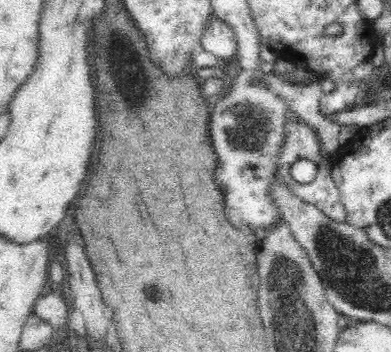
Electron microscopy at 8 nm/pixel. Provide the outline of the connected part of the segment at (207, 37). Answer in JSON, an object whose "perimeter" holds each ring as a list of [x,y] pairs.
{"perimeter":[[[212,16],[206,24],[200,40],[203,49],[218,59],[230,59],[235,56],[237,38],[235,32],[223,20]]]}

